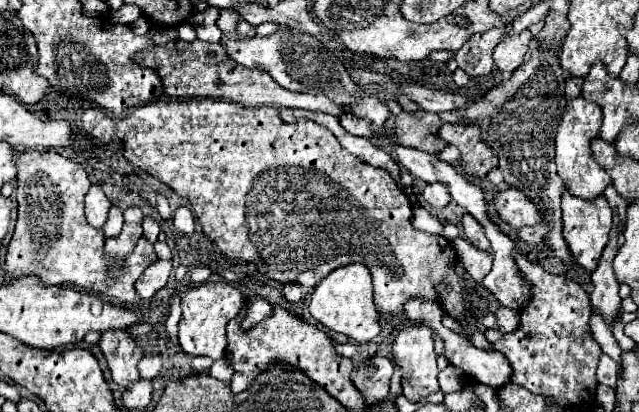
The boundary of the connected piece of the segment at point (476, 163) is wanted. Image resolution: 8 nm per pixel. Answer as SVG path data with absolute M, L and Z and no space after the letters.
M445 123L441 127L441 137L449 145L455 145L461 151L459 161L461 161L461 169L465 175L473 175L473 177L481 179L497 167L497 159L491 153L491 149L487 149L487 145L483 145L477 125Z

